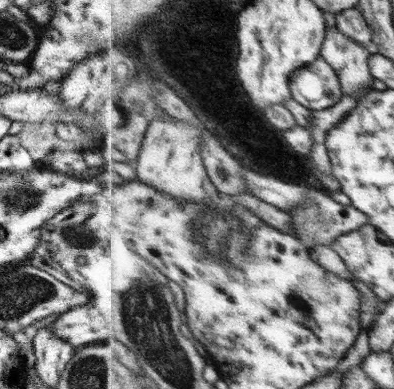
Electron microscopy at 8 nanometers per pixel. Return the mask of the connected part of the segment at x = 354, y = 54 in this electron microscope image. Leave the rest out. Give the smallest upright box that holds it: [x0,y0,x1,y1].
[322,27,375,96]

